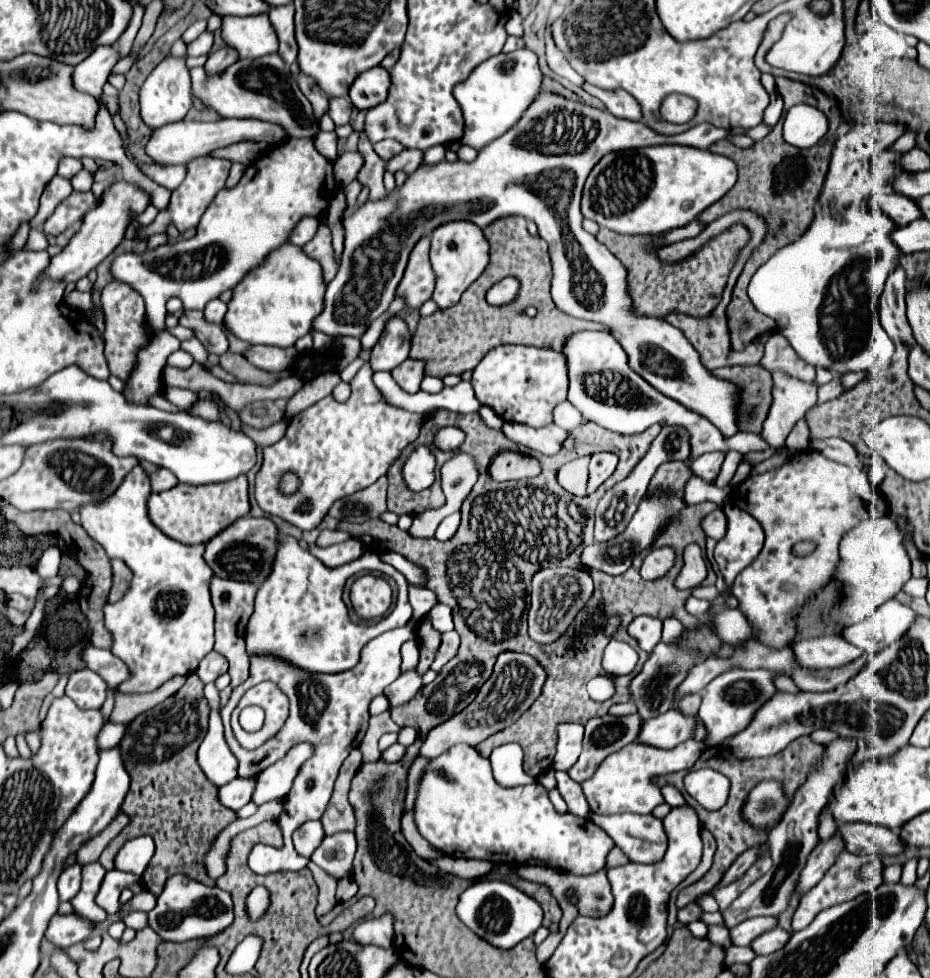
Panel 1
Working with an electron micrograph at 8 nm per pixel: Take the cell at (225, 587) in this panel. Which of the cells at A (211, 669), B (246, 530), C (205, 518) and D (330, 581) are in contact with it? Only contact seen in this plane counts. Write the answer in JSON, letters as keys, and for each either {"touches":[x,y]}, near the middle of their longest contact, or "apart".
{"A":{"touches":[224,657]},"B":{"touches":[236,580]},"C":"apart","D":{"touches":[248,620]}}

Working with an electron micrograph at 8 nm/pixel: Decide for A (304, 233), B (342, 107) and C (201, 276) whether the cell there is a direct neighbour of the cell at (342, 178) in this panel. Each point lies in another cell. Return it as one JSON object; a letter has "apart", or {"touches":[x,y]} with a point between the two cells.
{"A":"apart","B":"apart","C":{"touches":[333,177]}}

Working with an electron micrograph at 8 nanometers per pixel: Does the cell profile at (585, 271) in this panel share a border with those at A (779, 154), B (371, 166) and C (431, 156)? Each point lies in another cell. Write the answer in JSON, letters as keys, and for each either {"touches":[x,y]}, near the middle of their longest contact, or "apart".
{"A":{"touches":[732,141]},"B":{"touches":[378,199]},"C":{"touches":[433,163]}}

